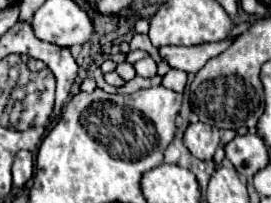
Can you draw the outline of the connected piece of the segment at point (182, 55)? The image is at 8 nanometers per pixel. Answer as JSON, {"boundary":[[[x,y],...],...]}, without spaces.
{"boundary":[[[220,41],[220,43],[202,43],[202,45],[194,45],[194,47],[160,47],[158,53],[164,61],[168,61],[168,65],[172,69],[180,69],[186,73],[198,73],[208,59],[220,55],[230,43],[228,41]]]}

